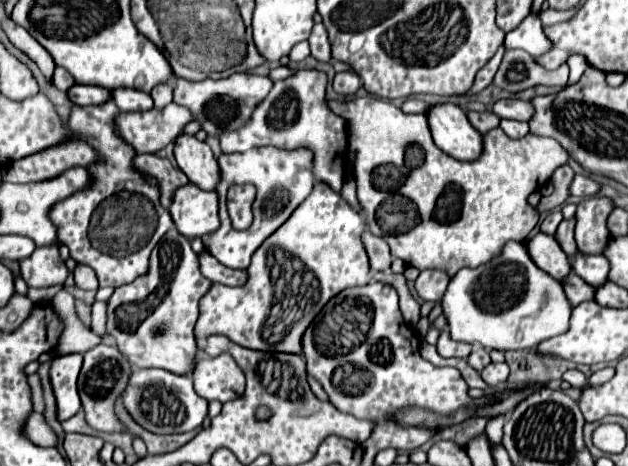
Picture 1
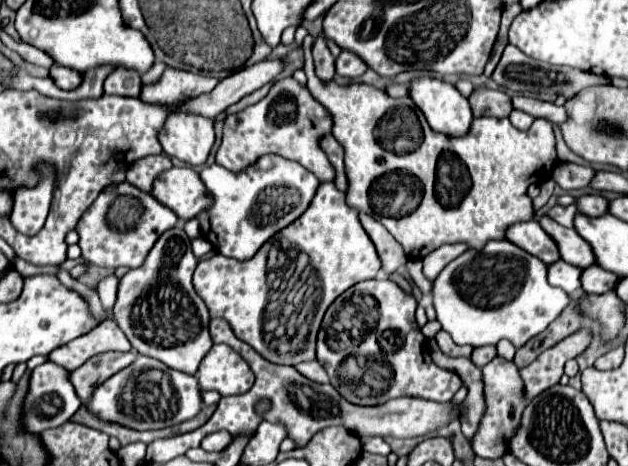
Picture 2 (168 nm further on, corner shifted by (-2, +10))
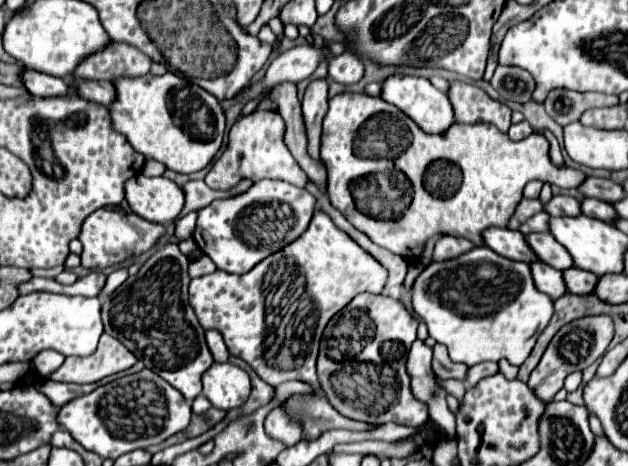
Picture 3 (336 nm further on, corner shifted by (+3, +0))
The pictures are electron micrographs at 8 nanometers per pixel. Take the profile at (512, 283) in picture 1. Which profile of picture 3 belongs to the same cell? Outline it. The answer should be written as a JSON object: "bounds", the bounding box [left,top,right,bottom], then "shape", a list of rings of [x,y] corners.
{"bounds":[413,245,553,367],"shape":[[[483,245],[455,259],[429,263],[413,283],[413,311],[427,323],[429,335],[449,349],[451,361],[473,367],[483,361],[497,363],[507,359],[511,365],[519,367],[529,357],[539,333],[547,327],[553,315],[553,301],[537,291],[527,263],[505,259]]]}

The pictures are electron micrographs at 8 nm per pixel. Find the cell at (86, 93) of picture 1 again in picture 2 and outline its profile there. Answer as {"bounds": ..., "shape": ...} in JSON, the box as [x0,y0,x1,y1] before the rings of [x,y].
{"bounds":[50,65,82,91],"shape":[[[54,65],[50,69],[50,77],[54,79],[54,83],[60,87],[60,89],[66,89],[66,91],[72,91],[76,87],[80,87],[80,81],[82,81],[82,75],[68,69],[68,67],[62,67],[62,65]]]}

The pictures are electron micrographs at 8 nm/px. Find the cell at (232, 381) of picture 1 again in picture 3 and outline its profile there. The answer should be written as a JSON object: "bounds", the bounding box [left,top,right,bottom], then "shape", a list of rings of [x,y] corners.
{"bounds":[203,363,251,409],"shape":[[[213,363],[213,367],[203,375],[203,395],[217,409],[237,409],[249,397],[251,385],[249,375],[235,365]]]}

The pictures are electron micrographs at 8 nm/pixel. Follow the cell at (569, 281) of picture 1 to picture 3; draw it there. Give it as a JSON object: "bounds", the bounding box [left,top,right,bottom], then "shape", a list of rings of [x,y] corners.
{"bounds":[529,261,567,299],"shape":[[[533,261],[529,267],[531,267],[535,287],[539,291],[543,291],[545,295],[549,295],[551,299],[557,299],[559,295],[563,295],[567,291],[565,283],[563,283],[563,275],[555,267],[551,267],[543,261]]]}

